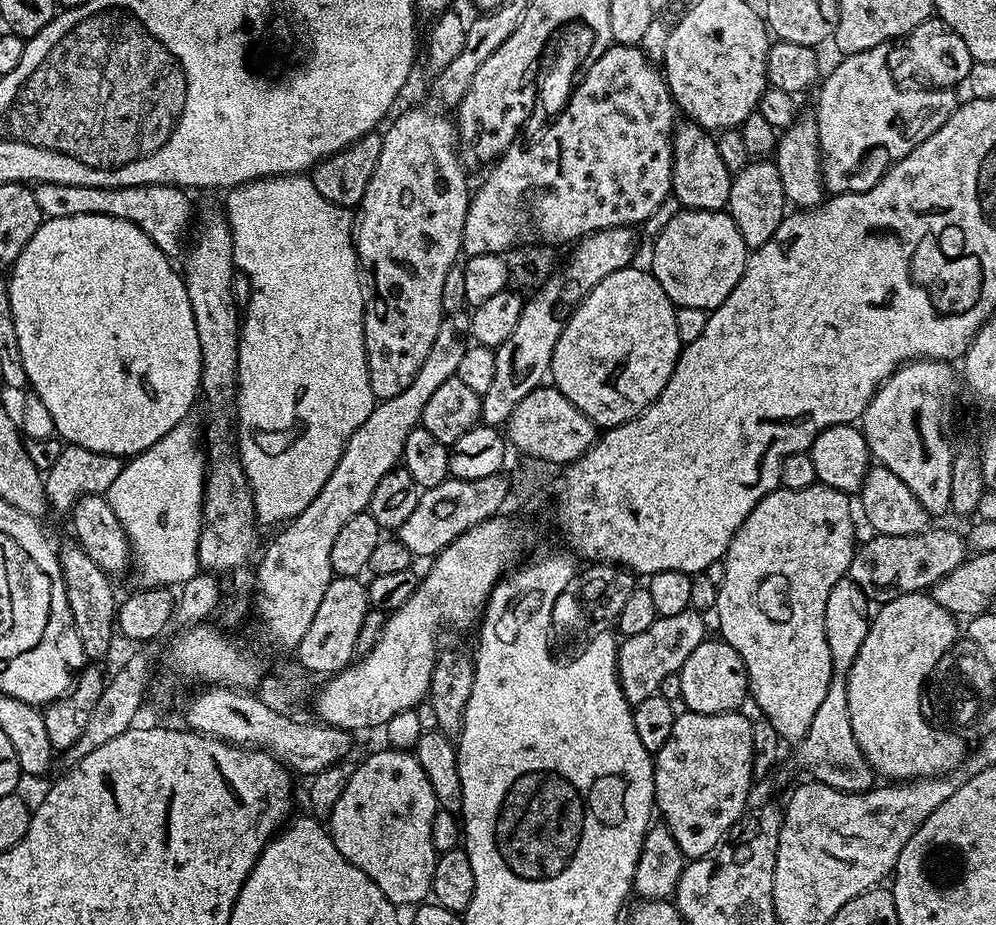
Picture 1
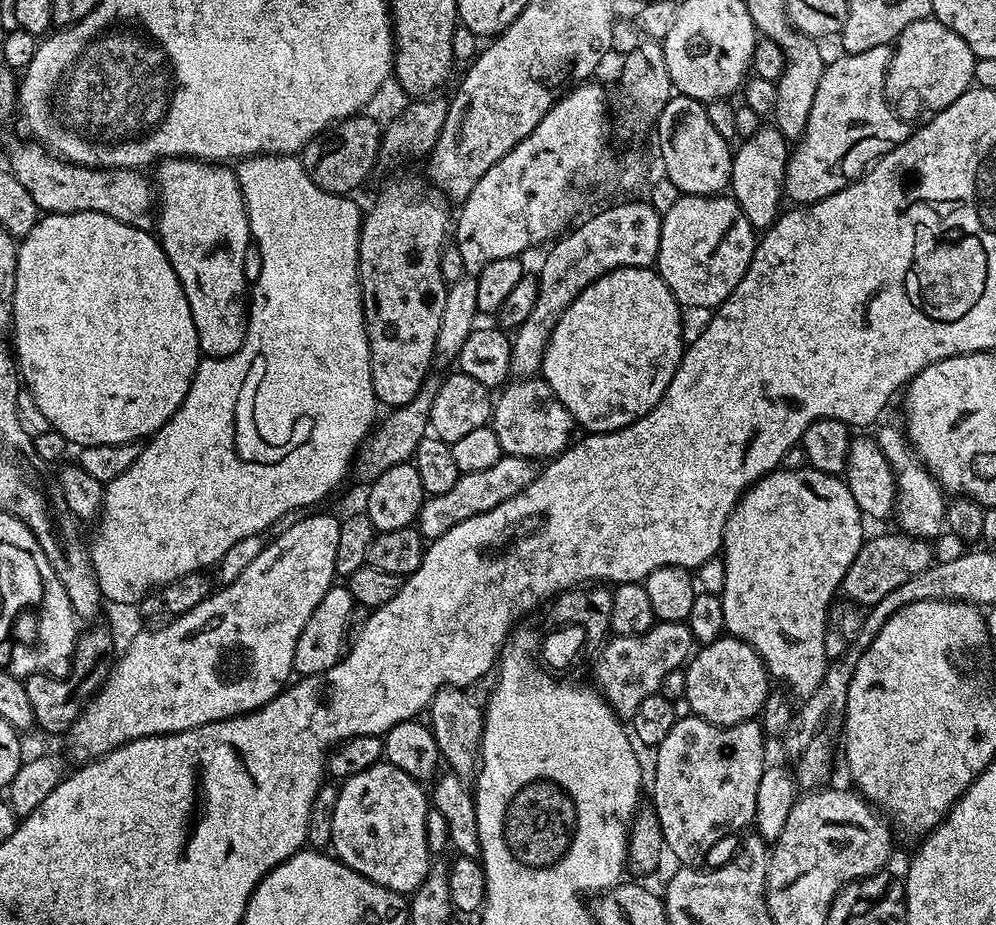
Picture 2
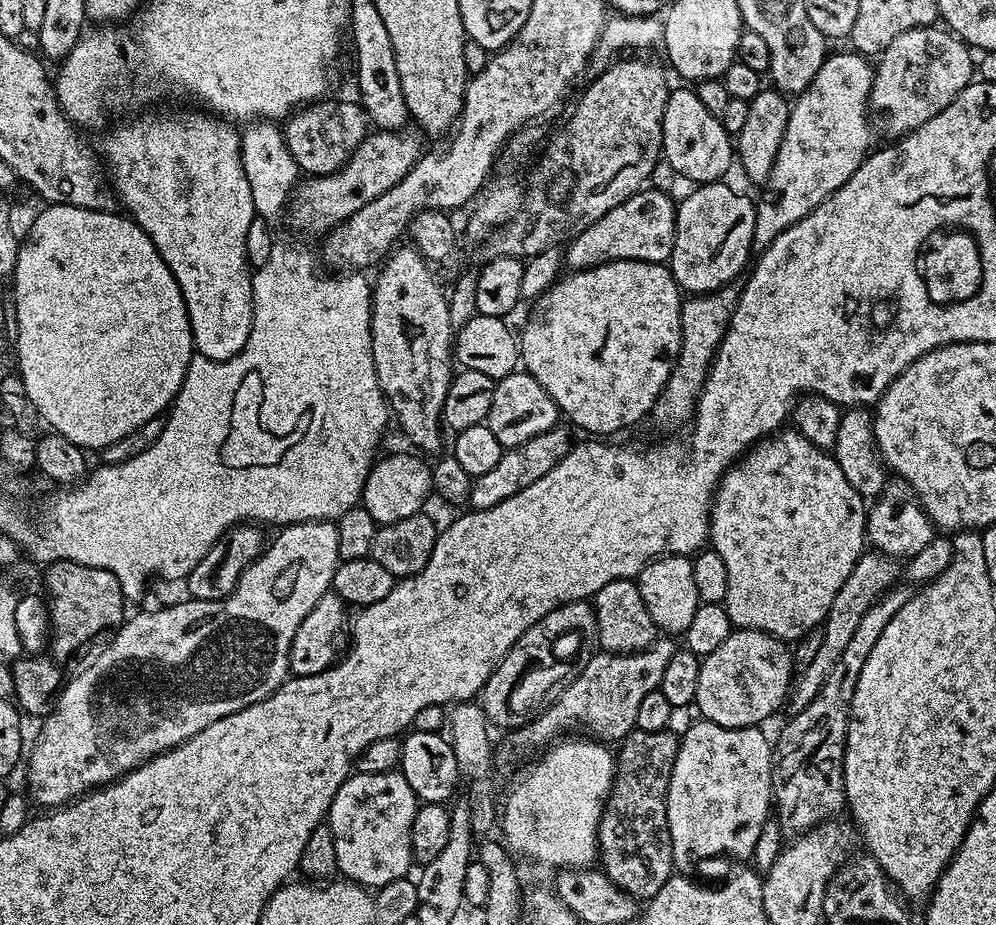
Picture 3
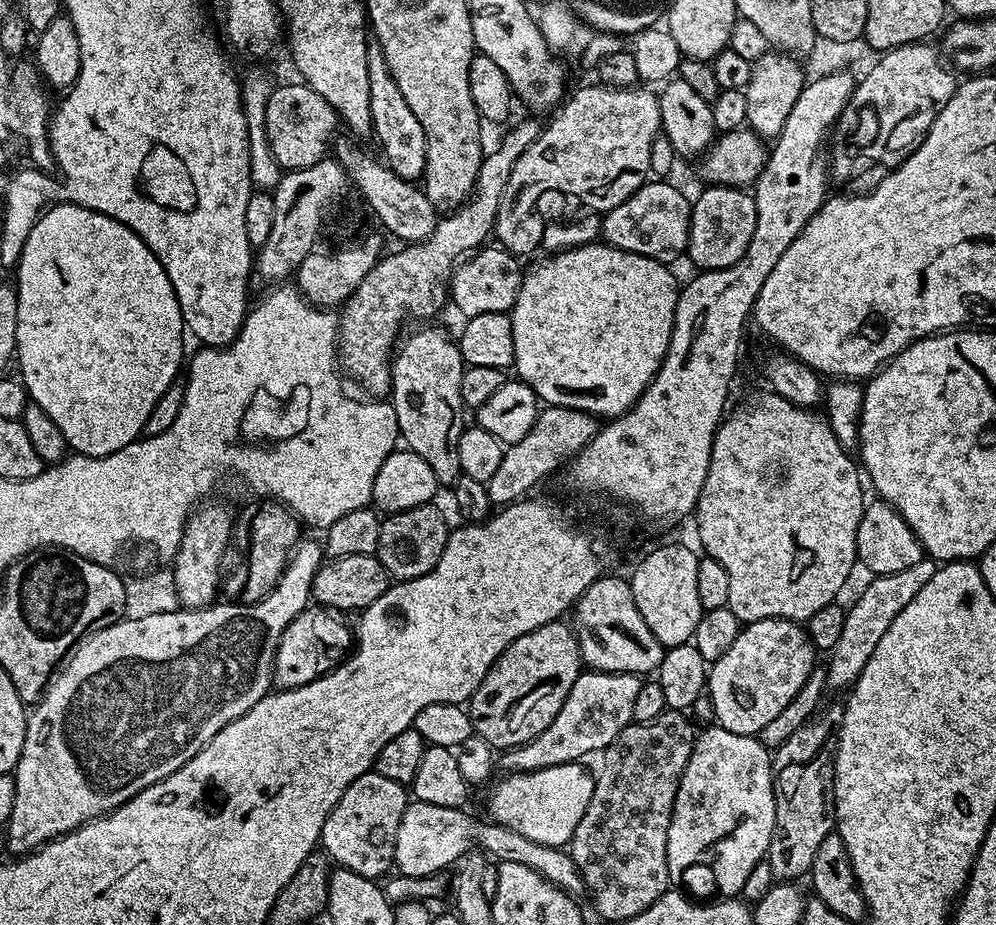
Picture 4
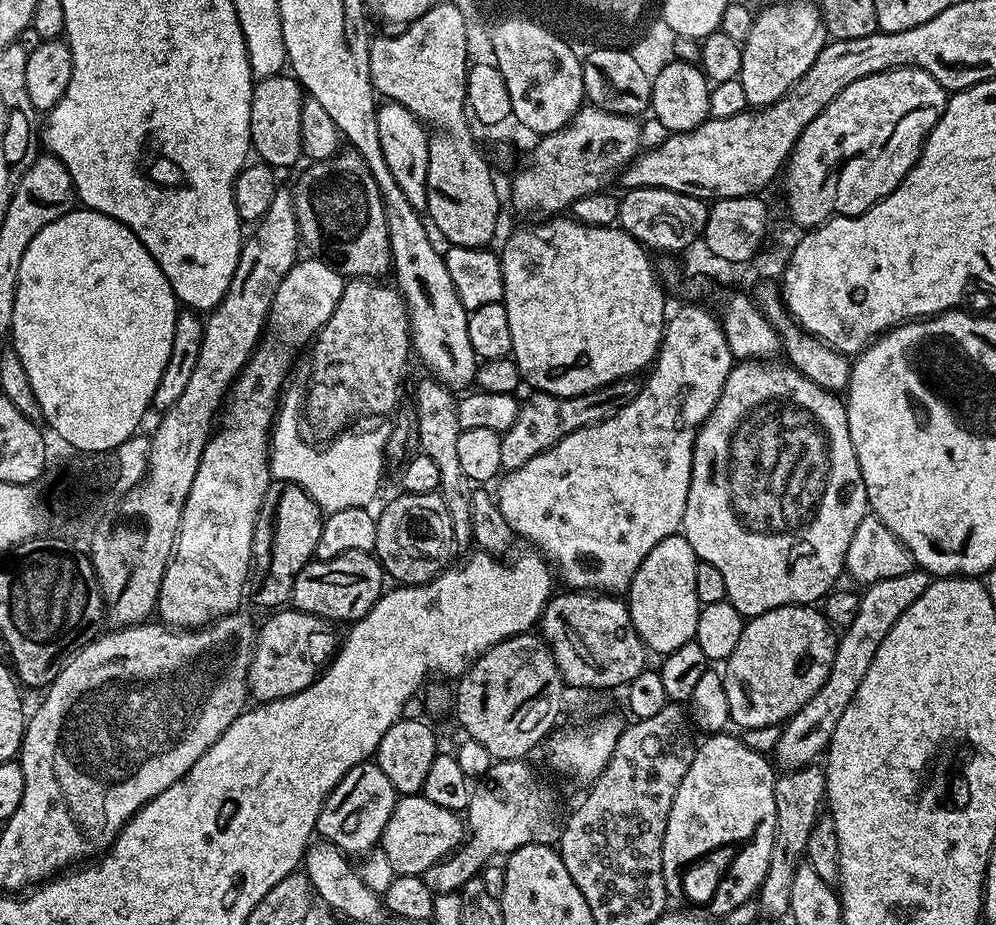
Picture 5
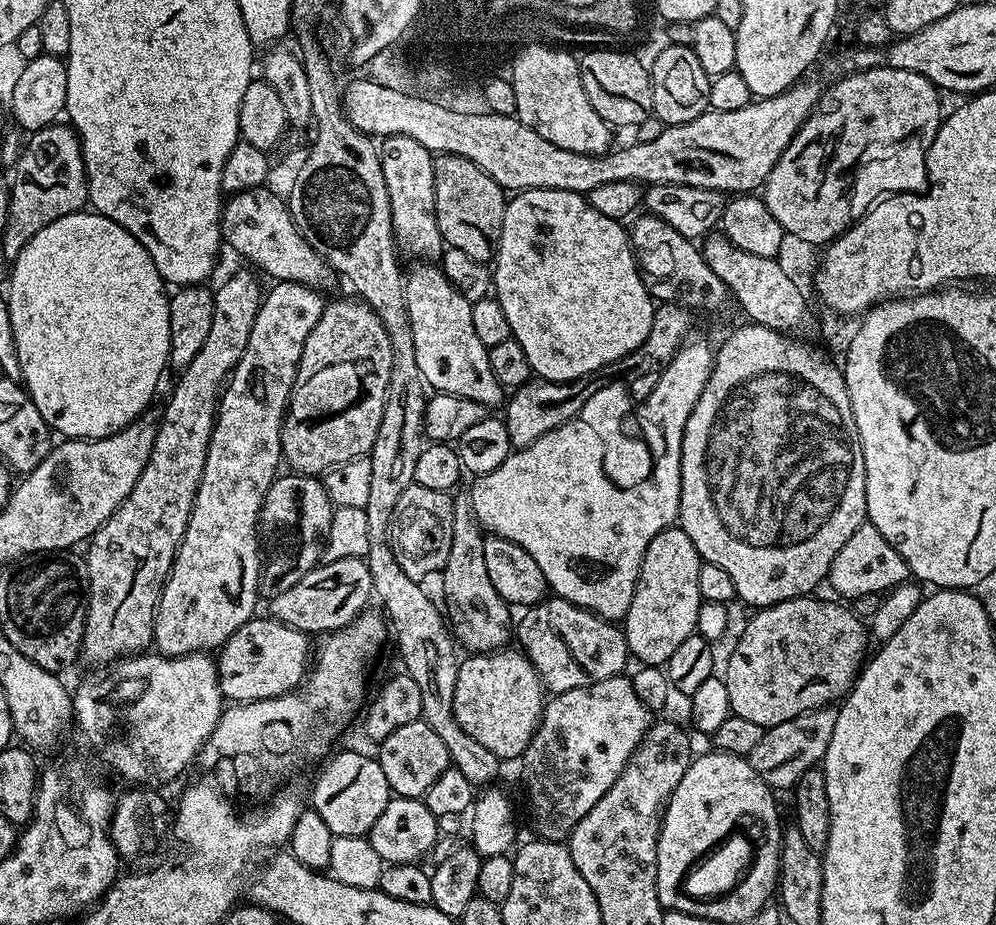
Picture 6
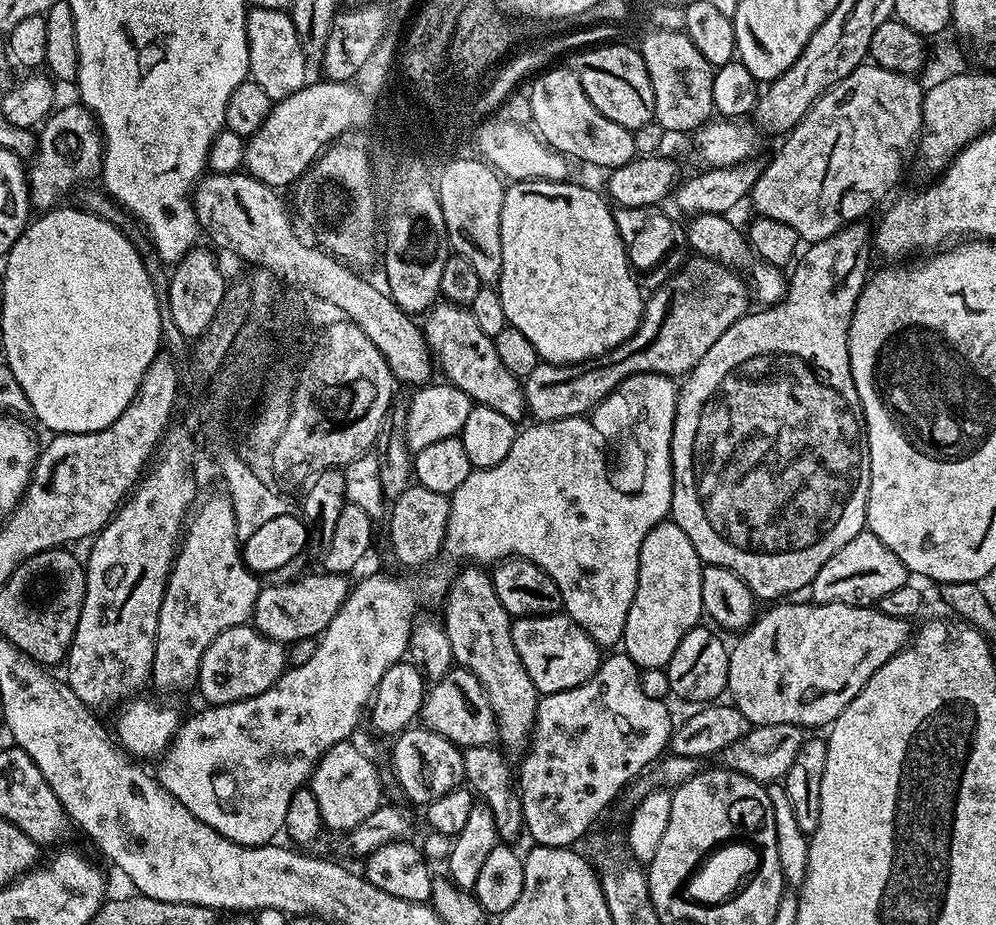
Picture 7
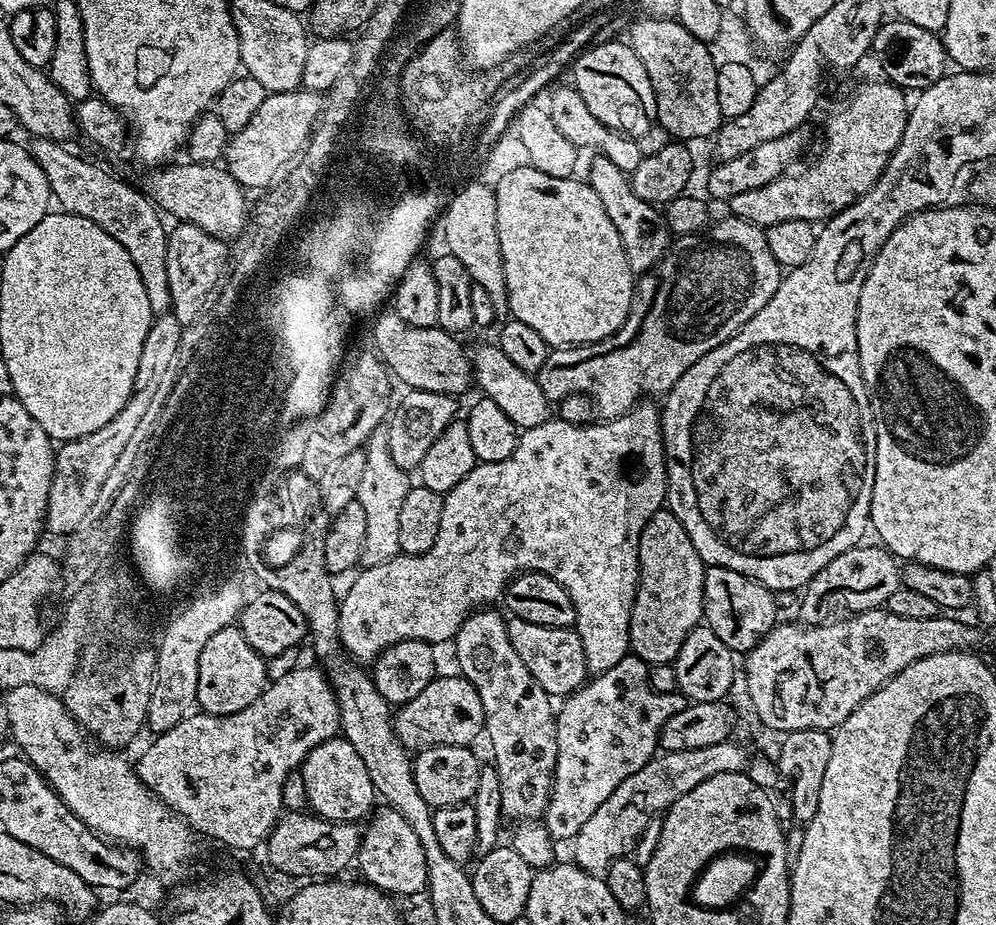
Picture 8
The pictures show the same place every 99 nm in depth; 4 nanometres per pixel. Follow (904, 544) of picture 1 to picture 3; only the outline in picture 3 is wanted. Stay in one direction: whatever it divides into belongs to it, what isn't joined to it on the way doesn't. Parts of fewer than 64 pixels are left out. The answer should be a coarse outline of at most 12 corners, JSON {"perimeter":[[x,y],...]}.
{"perimeter":[[860,556],[831,602],[814,659],[786,704],[817,697],[866,610],[897,581],[899,561]]}

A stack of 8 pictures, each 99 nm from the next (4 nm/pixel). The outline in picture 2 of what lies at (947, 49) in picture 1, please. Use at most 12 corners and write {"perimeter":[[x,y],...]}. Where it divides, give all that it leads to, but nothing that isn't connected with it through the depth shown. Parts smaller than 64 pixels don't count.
{"perimeter":[[941,20],[894,41],[884,99],[901,118],[973,87],[968,43]]}

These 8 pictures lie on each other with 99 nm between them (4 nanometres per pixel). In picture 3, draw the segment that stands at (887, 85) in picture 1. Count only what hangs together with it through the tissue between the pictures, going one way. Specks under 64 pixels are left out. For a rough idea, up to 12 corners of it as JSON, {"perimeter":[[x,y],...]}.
{"perimeter":[[825,56],[755,201],[753,249],[873,151],[874,68]]}

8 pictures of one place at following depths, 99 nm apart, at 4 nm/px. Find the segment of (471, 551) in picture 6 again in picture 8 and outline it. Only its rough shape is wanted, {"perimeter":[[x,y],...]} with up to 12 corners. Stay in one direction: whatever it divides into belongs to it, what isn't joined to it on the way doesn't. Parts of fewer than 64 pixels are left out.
{"perimeter":[[469,612],[459,675],[482,698],[503,815],[539,821],[558,756],[554,700]]}

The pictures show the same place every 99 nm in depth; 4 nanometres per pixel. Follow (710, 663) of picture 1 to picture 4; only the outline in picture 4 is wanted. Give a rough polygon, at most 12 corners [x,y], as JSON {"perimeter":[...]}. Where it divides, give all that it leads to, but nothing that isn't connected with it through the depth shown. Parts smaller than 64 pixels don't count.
{"perimeter":[[753,620],[707,669],[715,723],[756,736],[817,667],[803,623]]}

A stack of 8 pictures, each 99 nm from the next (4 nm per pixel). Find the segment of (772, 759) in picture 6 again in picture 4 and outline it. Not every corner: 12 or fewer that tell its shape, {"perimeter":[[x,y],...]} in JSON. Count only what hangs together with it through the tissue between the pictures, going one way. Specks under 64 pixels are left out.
{"perimeter":[[925,558],[872,576],[845,614],[827,687],[851,689],[890,622],[934,578]]}

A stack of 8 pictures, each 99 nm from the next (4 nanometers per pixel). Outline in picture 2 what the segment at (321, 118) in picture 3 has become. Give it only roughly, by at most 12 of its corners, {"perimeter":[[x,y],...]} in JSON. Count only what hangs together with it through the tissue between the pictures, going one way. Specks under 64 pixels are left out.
{"perimeter":[[341,120],[304,147],[322,190],[355,193],[378,164],[382,124]]}

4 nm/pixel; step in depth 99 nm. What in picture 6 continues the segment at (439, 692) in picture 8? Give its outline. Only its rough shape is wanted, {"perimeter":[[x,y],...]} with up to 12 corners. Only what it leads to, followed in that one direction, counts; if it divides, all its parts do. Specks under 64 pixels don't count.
{"perimeter":[[523,651],[460,660],[454,718],[523,757],[546,689]]}

